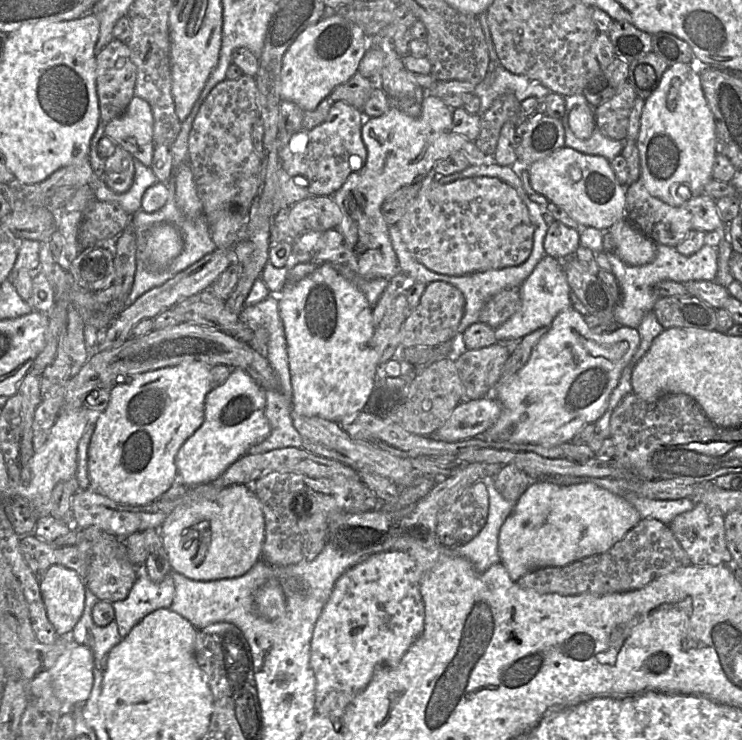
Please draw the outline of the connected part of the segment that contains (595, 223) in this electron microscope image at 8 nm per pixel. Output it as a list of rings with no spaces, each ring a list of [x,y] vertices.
[[[562,147],[529,166],[533,189],[564,209],[581,227],[594,227],[605,232],[625,217],[626,186],[622,185],[608,159]]]

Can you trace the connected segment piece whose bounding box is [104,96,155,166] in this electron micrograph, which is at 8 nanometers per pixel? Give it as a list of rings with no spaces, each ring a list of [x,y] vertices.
[[[134,96],[120,116],[105,124],[104,135],[128,151],[133,159],[150,166],[155,146],[153,125],[150,105]]]

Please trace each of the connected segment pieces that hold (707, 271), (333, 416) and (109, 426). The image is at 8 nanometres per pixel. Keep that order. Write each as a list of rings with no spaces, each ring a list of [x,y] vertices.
[[[657,243],[653,260],[640,266],[625,263],[615,252],[605,253],[611,265],[611,273],[615,276],[621,291],[620,300],[614,310],[614,317],[622,327],[639,327],[643,317],[653,310],[654,304],[659,299],[654,287],[660,281],[672,280],[679,283],[713,281],[717,273],[717,249],[707,244],[693,255],[685,256],[675,247]]]
[[[322,263],[307,277],[288,284],[276,294],[276,298],[287,344],[294,411],[302,416],[318,416],[338,424],[342,418],[364,411],[379,376],[374,322],[364,293],[330,263]]]
[[[200,361],[164,367],[129,375],[110,389],[108,406],[96,419],[88,448],[88,475],[92,489],[113,502],[141,506],[157,500],[178,480],[176,455],[204,421],[205,399],[212,389],[210,367]]]

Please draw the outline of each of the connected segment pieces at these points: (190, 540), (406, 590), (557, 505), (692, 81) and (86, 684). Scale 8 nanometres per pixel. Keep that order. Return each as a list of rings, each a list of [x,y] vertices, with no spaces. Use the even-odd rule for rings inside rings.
[[[233,484],[221,488],[214,499],[178,508],[158,531],[173,572],[191,580],[211,581],[241,576],[261,558],[265,520],[252,489]]]
[[[390,550],[370,555],[337,580],[310,641],[310,664],[316,679],[316,713],[338,716],[369,684],[378,668],[397,664],[421,635],[425,618],[419,589],[422,575],[421,566],[407,551]]]
[[[534,481],[500,528],[499,556],[512,581],[542,567],[564,566],[608,551],[641,520],[624,498],[593,483],[559,485]]]
[[[676,63],[668,66],[657,88],[645,99],[636,145],[641,179],[650,194],[671,206],[679,206],[703,193],[705,184],[712,179],[717,152],[715,120],[701,87],[699,65]]]
[[[72,644],[58,658],[52,669],[52,687],[66,710],[88,699],[94,685],[93,670],[93,654],[84,645]]]

